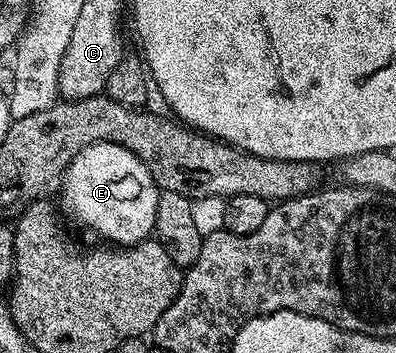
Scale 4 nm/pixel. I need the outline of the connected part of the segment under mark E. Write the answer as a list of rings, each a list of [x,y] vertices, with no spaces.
[[[94,143],[94,155],[81,151],[70,163],[60,180],[62,187],[61,210],[71,215],[82,227],[95,231],[99,240],[110,245],[133,247],[143,239],[151,238],[156,213],[154,205],[158,186],[146,171],[134,171],[134,155],[118,155],[120,145]]]

